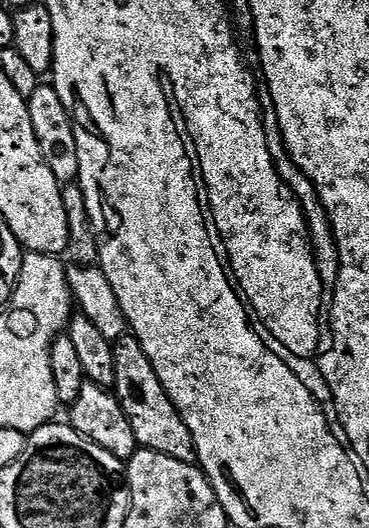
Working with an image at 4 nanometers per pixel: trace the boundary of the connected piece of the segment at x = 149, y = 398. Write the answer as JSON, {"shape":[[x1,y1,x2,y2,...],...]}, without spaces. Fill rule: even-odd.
{"shape":[[125,335,113,344,114,369,116,383,114,392,120,401,122,411,126,411,126,419,130,419,130,427,134,427,137,446,141,449,158,451,162,455,170,455,170,459,196,461,196,444,190,435,190,427,182,419,182,415,174,407,170,395,166,395,166,387,158,379,146,351,138,343,138,339]]}

